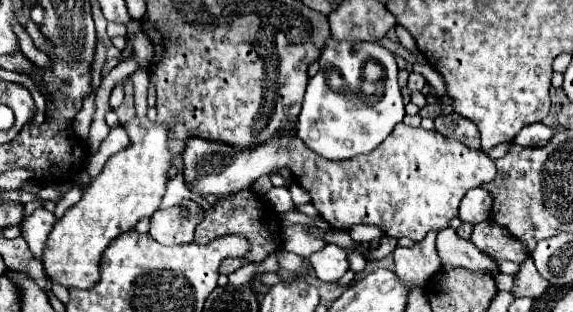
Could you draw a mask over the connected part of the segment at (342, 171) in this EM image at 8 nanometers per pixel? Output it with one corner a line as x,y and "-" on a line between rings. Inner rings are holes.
398,123
398,125
394,127
394,131
392,131
392,133
380,143
380,147
376,147
372,153
354,157
354,159
350,159
350,161
328,161
328,159
316,155
312,149
308,149
308,147
300,141
300,137
298,137
296,133
290,133
290,129
288,129
288,133
284,133
284,137
280,137
280,139
276,137
272,143
254,147
252,151
234,151
234,147
220,145
220,143
214,143
214,141
188,139
188,141
186,141
186,147
184,147
184,153
182,153
182,161
184,161
184,171
182,171
184,183
186,183
186,187
188,187
192,193
196,193
196,195
226,195
226,193
236,193
236,191
248,189
258,177
262,177
262,175
272,175
272,173
278,173
282,167
288,167
288,169
292,171
296,183
298,183
300,187
304,187
304,189
310,193
312,205
318,209
320,217
322,217
326,223
330,223
332,227
336,227
336,229
348,229
348,227
358,225
358,223
376,225
376,227
380,227
380,229
382,229
386,235
390,235
390,237
396,237
396,239
408,237
408,239
412,239
412,241
422,241
422,239
426,237
426,233
432,231
432,229
438,229
438,231
440,231
440,229
448,227
450,221
456,217
458,205
460,205
462,197
466,195
466,191
470,191
470,189
474,189
474,187
480,187
480,185
484,185
484,183
490,183
490,181
496,177
496,165
492,163
492,159
490,159
484,151
472,151
472,149
468,149
464,143
460,143
460,141
456,141
456,139
450,139
450,137
444,137
444,135
440,135
438,131
426,131
426,129
422,129
422,127
408,127
408,125
404,125
404,123

